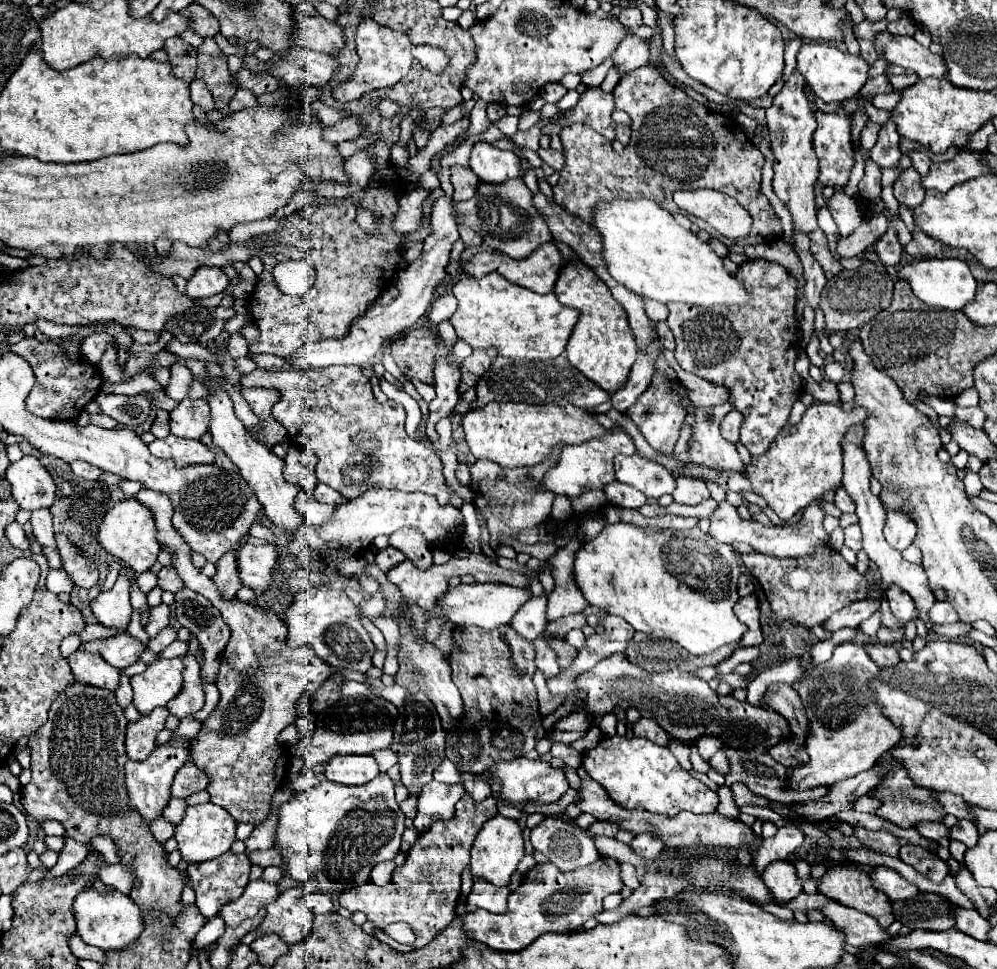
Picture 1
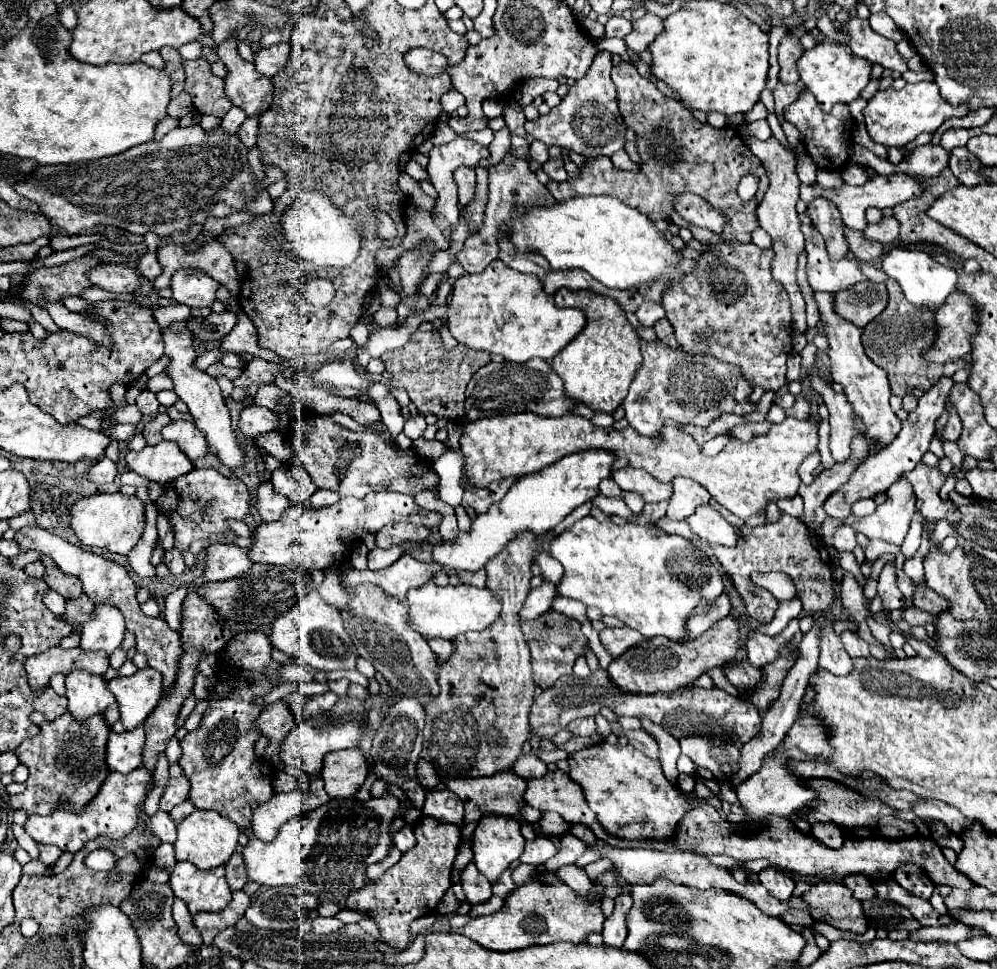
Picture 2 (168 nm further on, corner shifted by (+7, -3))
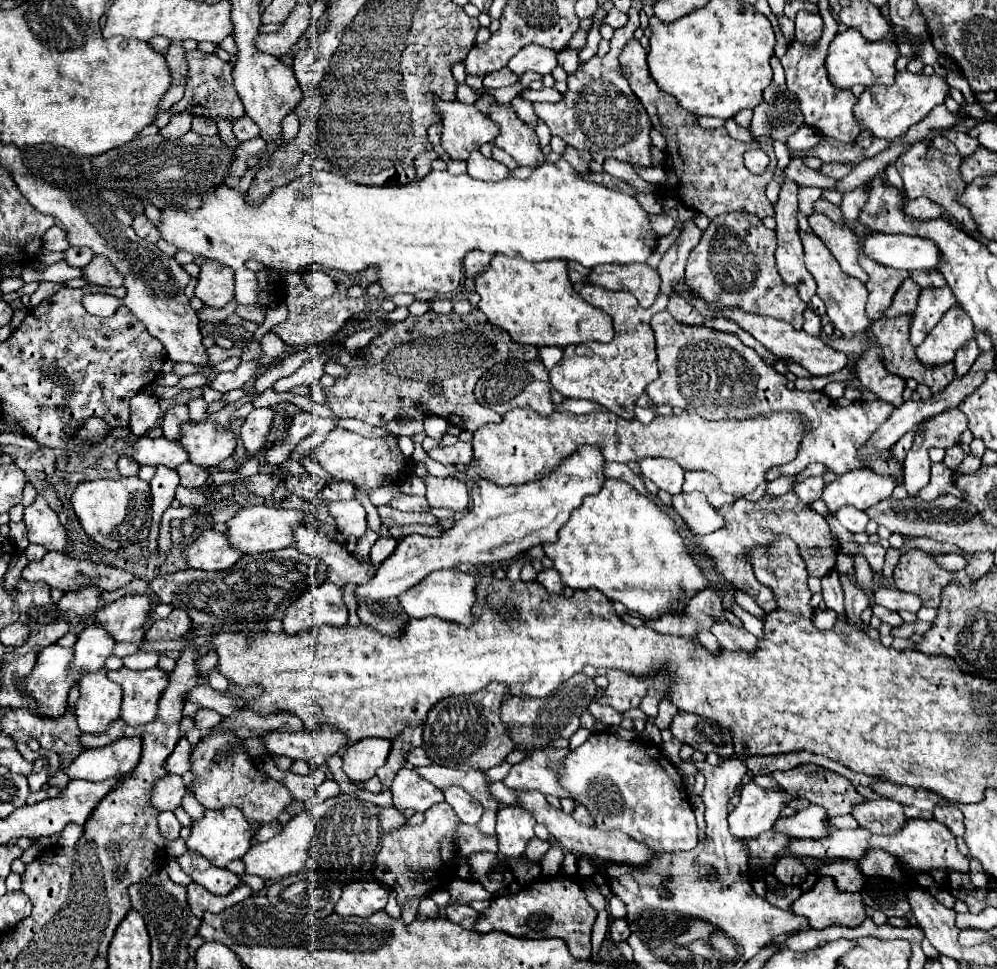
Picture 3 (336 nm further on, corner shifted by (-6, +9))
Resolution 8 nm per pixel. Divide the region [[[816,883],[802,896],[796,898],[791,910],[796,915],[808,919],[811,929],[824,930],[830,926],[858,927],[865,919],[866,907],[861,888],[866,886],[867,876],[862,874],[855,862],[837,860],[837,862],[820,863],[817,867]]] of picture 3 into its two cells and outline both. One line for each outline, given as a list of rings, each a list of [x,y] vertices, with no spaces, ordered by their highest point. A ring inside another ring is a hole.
[[[837,860],[837,862],[820,863],[816,875],[829,876],[836,881],[840,890],[861,892],[866,886],[867,876],[862,874],[855,862]]]
[[[819,876],[816,883],[808,891],[802,892],[802,896],[796,898],[791,910],[796,915],[808,919],[811,929],[824,930],[830,926],[858,927],[865,919],[866,907],[861,892],[849,892],[840,890],[836,881],[829,876]]]

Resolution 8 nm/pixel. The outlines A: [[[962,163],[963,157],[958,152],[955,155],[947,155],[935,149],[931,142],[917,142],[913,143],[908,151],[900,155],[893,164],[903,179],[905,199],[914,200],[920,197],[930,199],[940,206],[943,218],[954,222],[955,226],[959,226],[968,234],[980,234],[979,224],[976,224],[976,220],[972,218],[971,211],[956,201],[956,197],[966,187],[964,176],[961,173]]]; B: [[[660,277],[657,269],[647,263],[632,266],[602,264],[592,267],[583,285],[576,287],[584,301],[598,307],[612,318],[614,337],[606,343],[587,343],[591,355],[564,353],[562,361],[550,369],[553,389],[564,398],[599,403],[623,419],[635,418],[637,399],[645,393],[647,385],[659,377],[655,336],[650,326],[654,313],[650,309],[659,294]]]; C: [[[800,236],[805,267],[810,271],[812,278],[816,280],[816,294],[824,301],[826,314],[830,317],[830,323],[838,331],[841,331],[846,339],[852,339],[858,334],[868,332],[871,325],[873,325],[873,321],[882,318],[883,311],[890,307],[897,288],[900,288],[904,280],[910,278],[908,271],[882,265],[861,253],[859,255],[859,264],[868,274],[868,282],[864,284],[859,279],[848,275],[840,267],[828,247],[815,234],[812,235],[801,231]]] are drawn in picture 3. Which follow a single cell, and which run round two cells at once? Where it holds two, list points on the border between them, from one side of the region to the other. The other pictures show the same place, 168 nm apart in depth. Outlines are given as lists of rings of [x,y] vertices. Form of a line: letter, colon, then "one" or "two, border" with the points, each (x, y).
A: one
B: two, border (583, 284), (590, 283), (608, 289), (627, 290), (645, 308)
C: two, border (865, 283), (868, 291), (866, 313), (873, 320)

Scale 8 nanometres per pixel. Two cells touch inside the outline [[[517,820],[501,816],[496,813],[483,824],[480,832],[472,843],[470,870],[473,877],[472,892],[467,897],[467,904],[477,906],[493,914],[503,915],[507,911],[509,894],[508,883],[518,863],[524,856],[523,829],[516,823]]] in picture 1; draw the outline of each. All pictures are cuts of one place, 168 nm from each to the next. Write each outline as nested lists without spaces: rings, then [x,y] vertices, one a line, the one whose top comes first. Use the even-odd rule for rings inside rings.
[[[496,813],[483,824],[480,832],[472,843],[470,870],[472,877],[477,877],[494,884],[494,886],[507,886],[518,863],[524,856],[523,829],[516,823],[517,820],[501,816]]]
[[[473,877],[472,892],[467,897],[467,904],[477,906],[493,914],[503,915],[507,911],[510,888],[494,886],[484,879]]]

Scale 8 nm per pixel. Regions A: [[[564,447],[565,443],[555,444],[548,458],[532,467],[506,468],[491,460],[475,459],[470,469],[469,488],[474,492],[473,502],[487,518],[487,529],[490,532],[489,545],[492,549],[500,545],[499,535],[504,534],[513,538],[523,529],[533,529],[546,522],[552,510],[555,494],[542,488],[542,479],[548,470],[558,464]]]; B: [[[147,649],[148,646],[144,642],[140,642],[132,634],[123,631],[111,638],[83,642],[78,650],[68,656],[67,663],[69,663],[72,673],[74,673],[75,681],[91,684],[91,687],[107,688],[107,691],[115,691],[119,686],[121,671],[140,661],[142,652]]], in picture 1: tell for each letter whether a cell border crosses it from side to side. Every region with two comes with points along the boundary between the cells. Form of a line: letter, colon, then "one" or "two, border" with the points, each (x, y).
A: one
B: two, border (79, 649), (98, 654), (120, 671)

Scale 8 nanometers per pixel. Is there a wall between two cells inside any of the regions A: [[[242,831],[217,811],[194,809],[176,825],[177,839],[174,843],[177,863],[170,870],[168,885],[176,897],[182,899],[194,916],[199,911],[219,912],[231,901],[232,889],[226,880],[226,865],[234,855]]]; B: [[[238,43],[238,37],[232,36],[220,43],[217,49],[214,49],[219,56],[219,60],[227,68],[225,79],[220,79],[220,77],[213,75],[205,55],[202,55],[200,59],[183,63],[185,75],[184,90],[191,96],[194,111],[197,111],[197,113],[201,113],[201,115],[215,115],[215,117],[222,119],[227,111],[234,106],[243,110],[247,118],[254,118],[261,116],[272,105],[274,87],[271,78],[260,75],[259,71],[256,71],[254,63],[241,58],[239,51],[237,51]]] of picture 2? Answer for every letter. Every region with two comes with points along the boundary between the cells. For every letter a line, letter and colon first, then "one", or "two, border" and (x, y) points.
A: two, border (177, 861), (190, 861), (203, 870), (213, 869), (220, 865), (223, 866)
B: two, border (224, 79), (224, 93), (232, 105)

